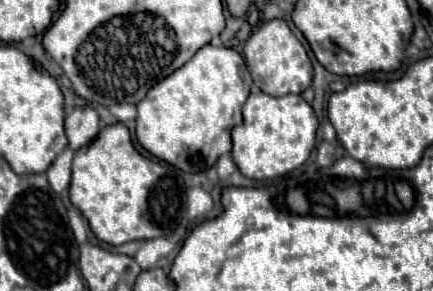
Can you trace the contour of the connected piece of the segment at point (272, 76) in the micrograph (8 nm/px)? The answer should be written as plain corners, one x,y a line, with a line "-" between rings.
271,19
261,23
247,39
243,53
245,53
247,69
253,77
253,83
267,95
281,97
289,93
303,93
311,85
313,67
311,67
309,55
301,45
301,41
289,29
287,21
283,19

